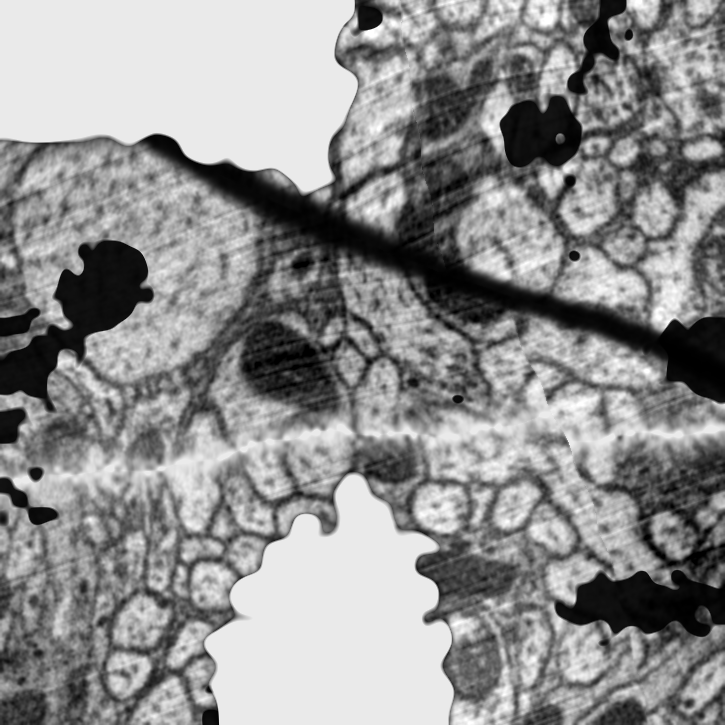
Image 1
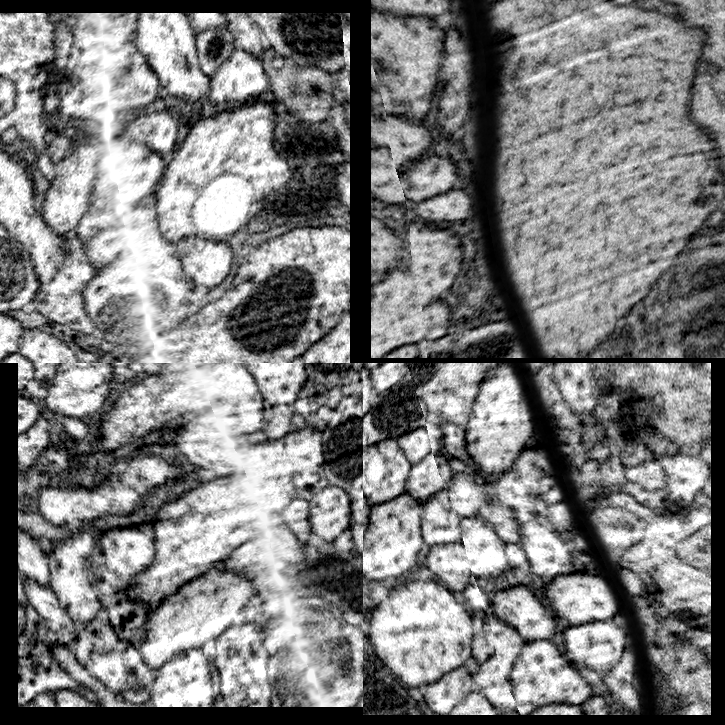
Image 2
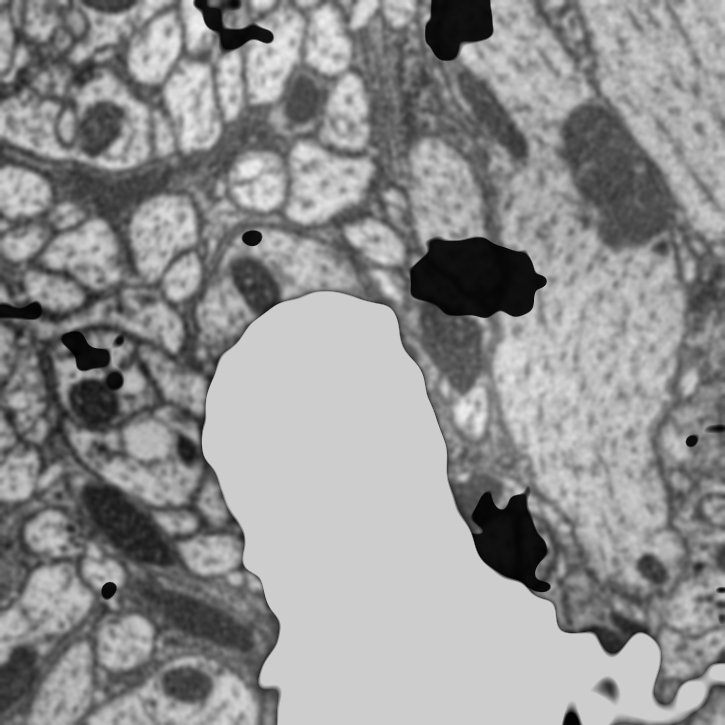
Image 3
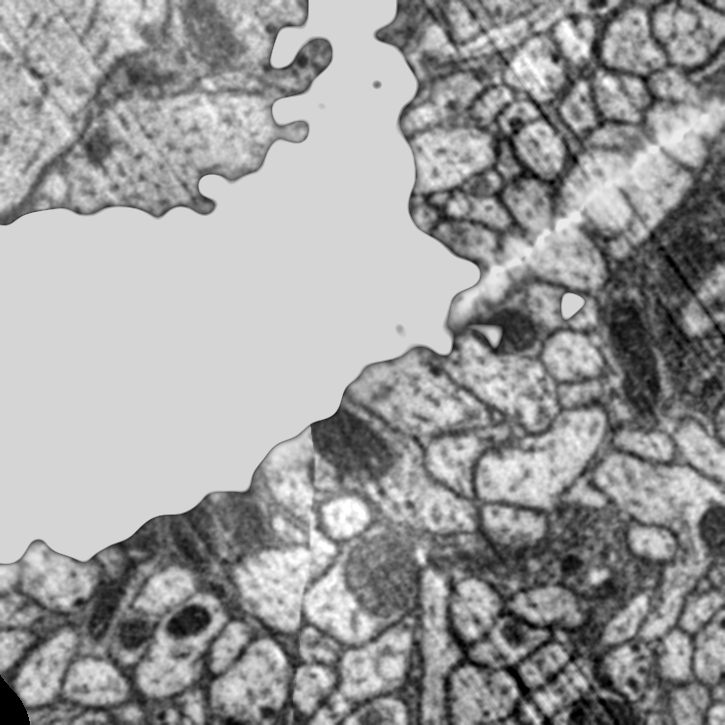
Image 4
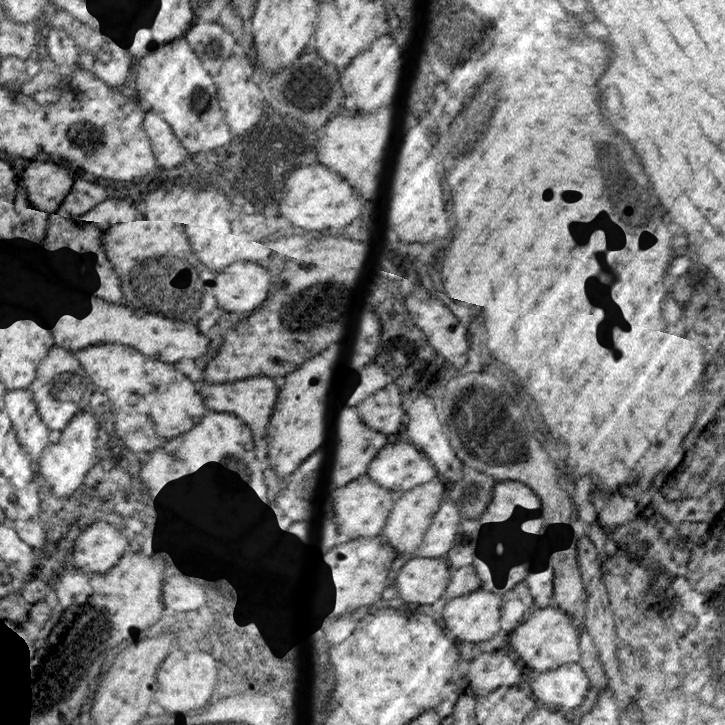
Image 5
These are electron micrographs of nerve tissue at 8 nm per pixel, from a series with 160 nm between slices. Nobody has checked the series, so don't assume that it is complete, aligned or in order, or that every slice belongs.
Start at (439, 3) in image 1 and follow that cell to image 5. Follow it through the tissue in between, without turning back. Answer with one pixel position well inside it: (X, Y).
(285, 18)

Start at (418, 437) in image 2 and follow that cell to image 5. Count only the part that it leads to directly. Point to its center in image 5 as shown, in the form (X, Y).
(401, 467)

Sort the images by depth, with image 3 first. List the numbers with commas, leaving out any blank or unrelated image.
3, 5, 4, 1, 2

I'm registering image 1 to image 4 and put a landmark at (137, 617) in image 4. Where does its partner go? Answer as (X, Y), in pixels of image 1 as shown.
(511, 82)

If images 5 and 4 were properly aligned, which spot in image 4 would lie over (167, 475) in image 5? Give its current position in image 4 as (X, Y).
(559, 514)

